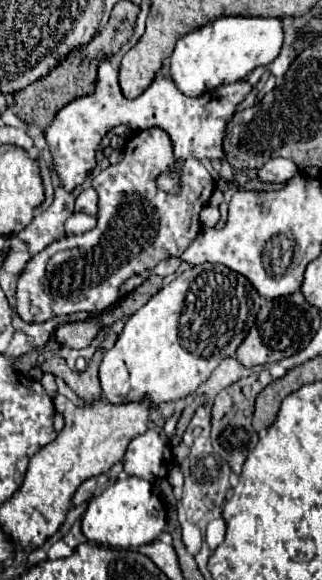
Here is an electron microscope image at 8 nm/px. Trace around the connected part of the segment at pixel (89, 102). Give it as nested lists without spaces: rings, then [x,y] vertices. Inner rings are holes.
[[[134,33],[134,37],[114,55],[102,59],[98,65],[98,79],[96,89],[92,95],[80,97],[70,101],[58,115],[54,117],[54,123],[46,129],[46,143],[54,157],[54,167],[58,171],[58,177],[64,185],[64,189],[72,191],[76,185],[80,185],[90,171],[96,167],[96,149],[102,141],[102,137],[116,125],[128,125],[132,131],[142,131],[148,127],[160,127],[170,135],[172,147],[174,147],[174,165],[170,171],[162,173],[158,177],[158,187],[170,195],[178,195],[182,181],[182,161],[186,159],[220,159],[224,161],[224,133],[226,125],[236,113],[236,107],[250,95],[252,85],[242,79],[230,85],[222,85],[210,93],[204,93],[200,97],[186,97],[180,93],[172,77],[158,75],[152,85],[134,101],[126,99],[118,85],[118,65],[120,65],[120,53],[126,53],[136,41],[140,33]]]

